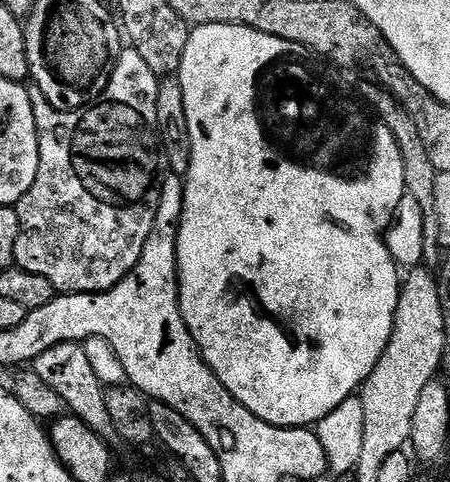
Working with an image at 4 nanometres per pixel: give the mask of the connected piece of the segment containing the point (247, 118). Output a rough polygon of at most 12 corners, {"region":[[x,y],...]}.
{"region":[[189,32],[177,300],[248,411],[309,427],[389,344],[407,192],[280,163],[253,75]]}

